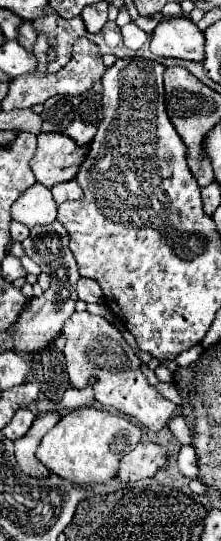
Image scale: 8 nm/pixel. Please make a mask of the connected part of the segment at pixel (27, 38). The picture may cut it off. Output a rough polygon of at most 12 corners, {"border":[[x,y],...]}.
{"border":[[23,21],[17,41],[33,49],[37,33],[31,21]]}

